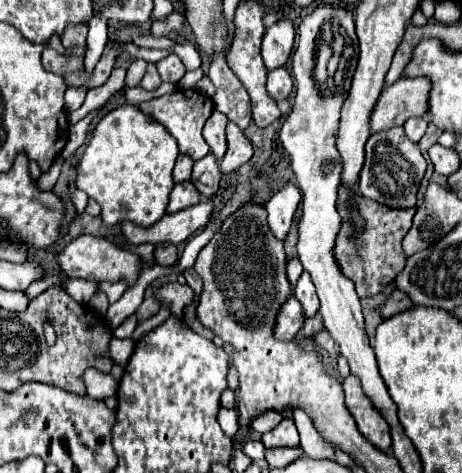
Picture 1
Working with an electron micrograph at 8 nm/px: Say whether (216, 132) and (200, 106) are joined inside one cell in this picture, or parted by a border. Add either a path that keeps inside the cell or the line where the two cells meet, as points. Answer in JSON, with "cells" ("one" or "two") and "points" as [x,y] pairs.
{"cells":"two","points":[[210,152],[209,145],[206,143],[206,140],[203,136],[203,128],[206,124],[206,121],[210,118],[212,111],[214,111],[215,108]]}

